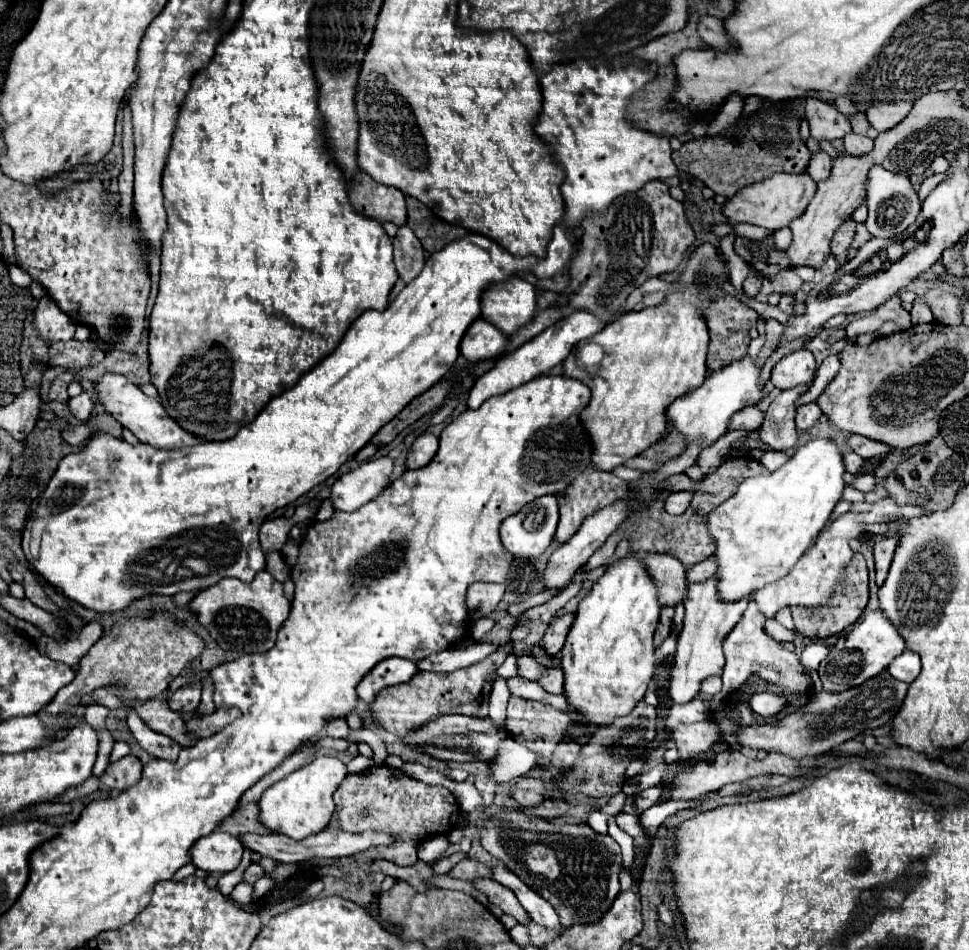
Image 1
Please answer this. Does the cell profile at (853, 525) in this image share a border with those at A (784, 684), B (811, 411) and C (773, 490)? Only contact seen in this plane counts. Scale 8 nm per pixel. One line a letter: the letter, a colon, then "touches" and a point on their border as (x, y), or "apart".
A: touches (759, 607)
B: apart
C: touches (792, 568)

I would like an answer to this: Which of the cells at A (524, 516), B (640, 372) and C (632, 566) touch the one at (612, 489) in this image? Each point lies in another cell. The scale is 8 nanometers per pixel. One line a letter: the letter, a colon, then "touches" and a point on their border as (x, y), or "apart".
A: touches (558, 517)
B: touches (600, 470)
C: apart

